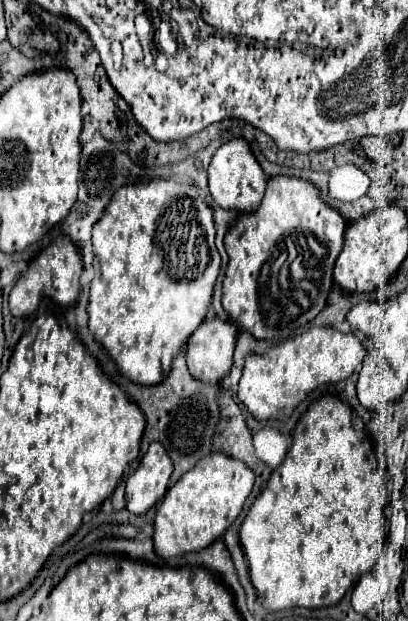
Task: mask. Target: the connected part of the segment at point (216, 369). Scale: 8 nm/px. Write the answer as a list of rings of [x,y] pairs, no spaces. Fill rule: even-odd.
[[[207,319],[187,343],[187,369],[201,383],[219,383],[233,365],[233,349],[237,341],[237,325],[233,321]]]

